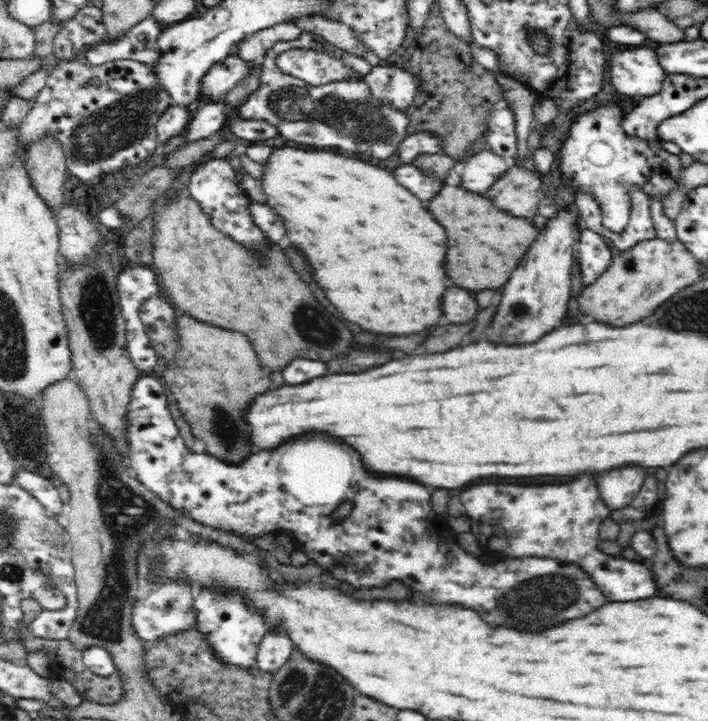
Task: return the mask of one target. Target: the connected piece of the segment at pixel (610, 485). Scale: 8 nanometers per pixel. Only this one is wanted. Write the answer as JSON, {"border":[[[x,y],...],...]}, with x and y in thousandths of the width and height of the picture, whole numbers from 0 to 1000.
{"border":[[[901,646],[862,652],[856,660],[845,663],[850,696],[864,709],[883,703],[904,682],[910,663],[912,652]]]}

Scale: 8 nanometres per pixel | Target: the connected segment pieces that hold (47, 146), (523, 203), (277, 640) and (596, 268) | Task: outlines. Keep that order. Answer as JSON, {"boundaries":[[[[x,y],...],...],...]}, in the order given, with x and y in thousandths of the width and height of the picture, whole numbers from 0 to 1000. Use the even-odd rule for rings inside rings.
{"boundaries":[[[[69,189],[49,196],[37,215],[35,234],[54,273],[69,288],[82,291],[89,284],[88,258],[96,244],[86,200]]],[[[726,221],[681,272],[695,277],[703,288],[726,300],[754,300],[764,279],[773,272],[760,243],[746,237]]],[[[376,877],[363,899],[362,920],[367,928],[384,935],[410,913],[410,902],[412,893],[404,877]]],[[[825,315],[816,320],[811,350],[819,374],[819,391],[825,398],[836,394],[859,372],[866,356],[855,330]]]]}

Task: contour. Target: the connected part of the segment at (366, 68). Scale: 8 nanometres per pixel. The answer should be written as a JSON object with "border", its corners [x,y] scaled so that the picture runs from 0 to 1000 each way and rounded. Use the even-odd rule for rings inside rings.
{"border":[[[428,44],[418,55],[387,61],[374,72],[370,89],[371,100],[364,123],[347,133],[347,140],[332,150],[328,164],[331,168],[371,166],[387,175],[398,191],[427,202],[449,202],[463,208],[475,205],[480,211],[497,214],[525,211],[525,216],[537,222],[558,222],[565,200],[578,187],[581,166],[571,151],[545,146],[524,132],[516,110],[528,93],[514,79],[477,67],[452,49]],[[418,67],[458,72],[483,86],[483,90],[492,92],[500,101],[494,114],[472,112],[441,119],[429,111],[403,103],[390,87],[393,76]]]}

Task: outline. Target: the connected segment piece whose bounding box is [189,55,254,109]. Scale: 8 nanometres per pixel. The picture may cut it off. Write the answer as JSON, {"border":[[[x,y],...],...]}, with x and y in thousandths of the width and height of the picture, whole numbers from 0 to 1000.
{"border":[[[321,78],[314,86],[305,86],[299,94],[288,103],[277,140],[267,150],[274,151],[291,141],[304,143],[312,140],[319,130],[333,121],[336,114],[347,108],[359,87],[345,87],[335,78]]]}

